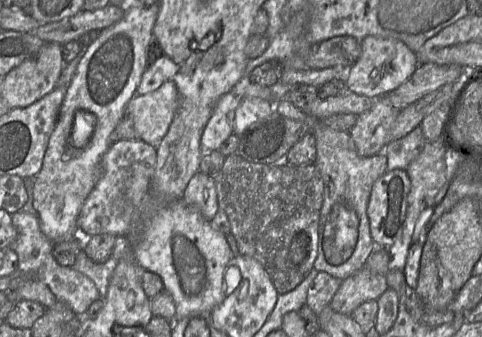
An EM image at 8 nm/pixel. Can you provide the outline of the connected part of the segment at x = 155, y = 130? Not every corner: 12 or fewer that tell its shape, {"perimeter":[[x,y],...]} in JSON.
{"perimeter":[[173,81],[135,95],[125,115],[137,139],[157,148],[173,121]]}

